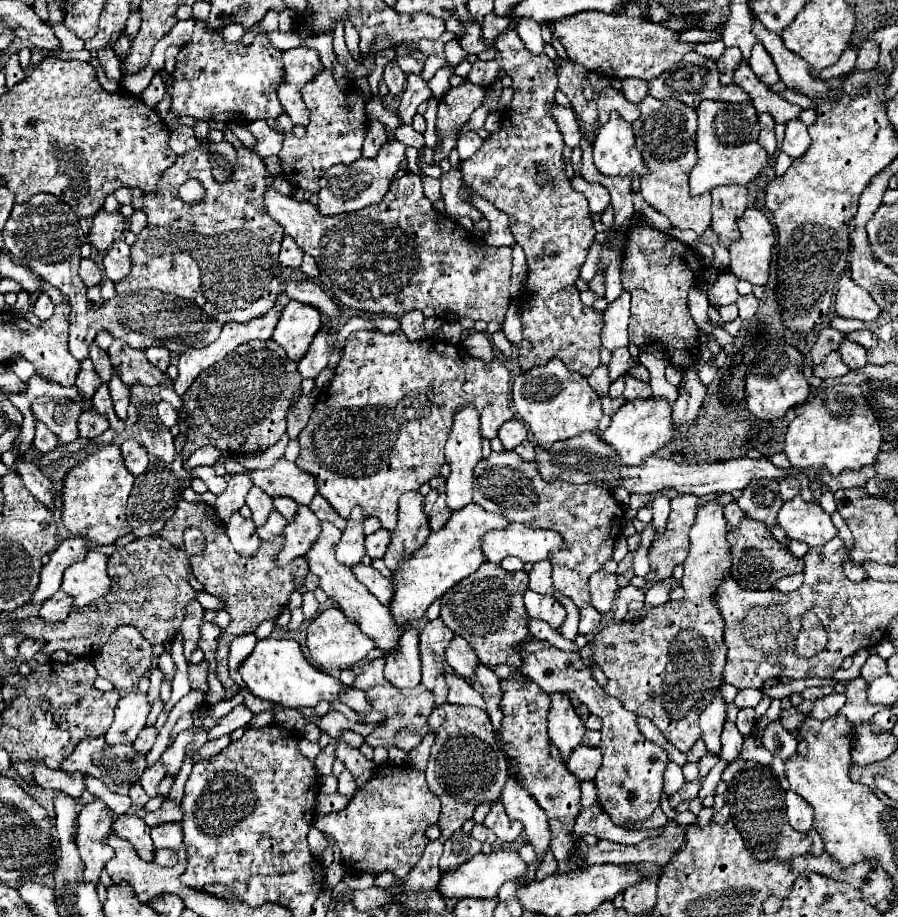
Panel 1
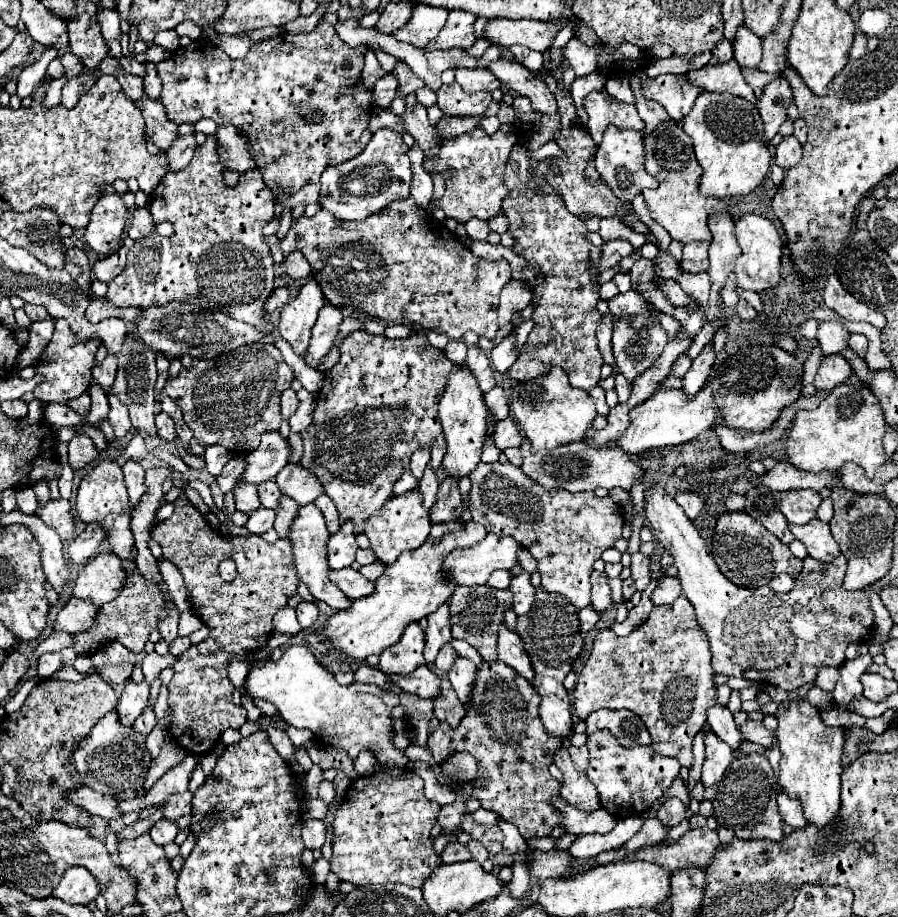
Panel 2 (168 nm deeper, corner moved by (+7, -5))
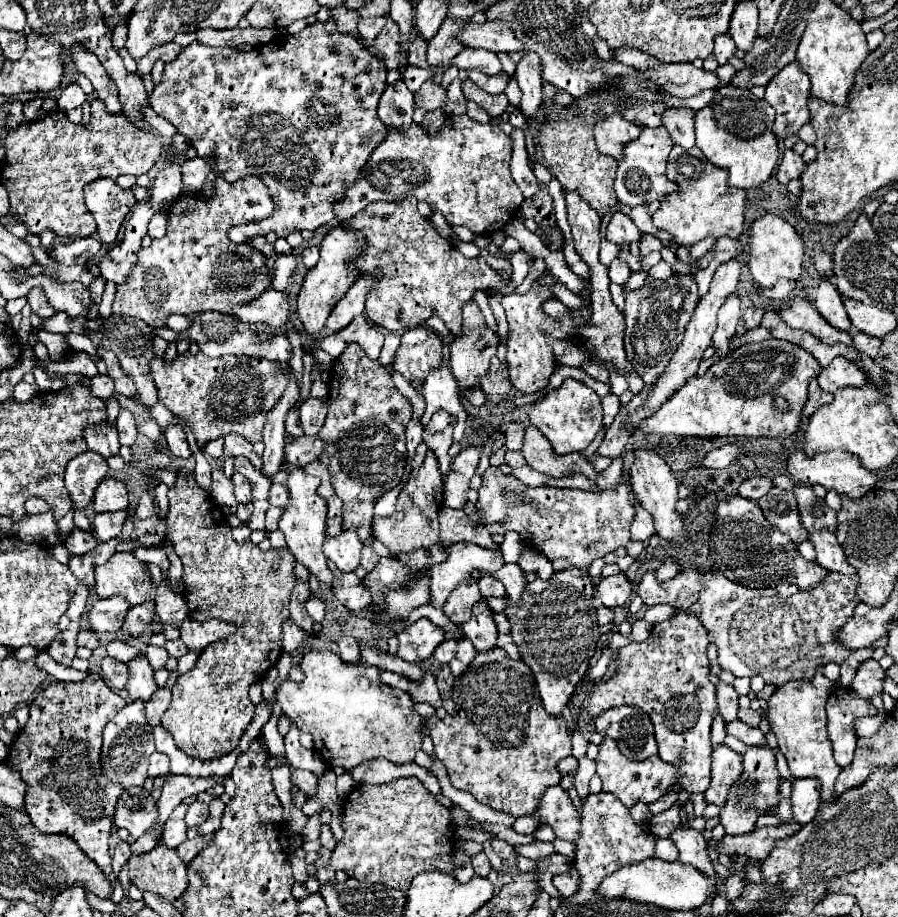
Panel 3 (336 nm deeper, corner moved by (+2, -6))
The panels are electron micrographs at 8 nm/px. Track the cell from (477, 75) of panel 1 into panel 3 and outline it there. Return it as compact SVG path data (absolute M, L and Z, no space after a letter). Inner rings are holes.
M469 71L467 75L469 75L469 79L471 79L477 87L485 89L485 91L491 93L491 95L499 95L499 93L503 93L505 87L507 87L507 83L509 83L509 79L511 79L507 73L489 77L489 75L481 73L481 71Z

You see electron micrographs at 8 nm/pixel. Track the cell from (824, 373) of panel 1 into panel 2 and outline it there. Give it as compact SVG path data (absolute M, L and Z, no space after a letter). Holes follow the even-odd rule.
M842 354L826 356L818 368L814 386L818 390L832 390L836 384L846 382L850 376L852 376L852 368Z

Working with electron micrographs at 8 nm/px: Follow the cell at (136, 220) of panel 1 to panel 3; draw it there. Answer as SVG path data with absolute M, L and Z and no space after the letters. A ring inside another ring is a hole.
M155 213L155 215L151 217L147 235L149 235L151 239L159 239L159 237L163 237L165 227L167 227L167 215L165 215L165 213Z

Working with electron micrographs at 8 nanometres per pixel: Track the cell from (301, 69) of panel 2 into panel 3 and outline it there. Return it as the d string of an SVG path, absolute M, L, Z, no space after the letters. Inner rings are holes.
M327 21L327 23L315 23L315 25L307 25L301 33L297 35L287 35L287 37L281 37L281 39L273 39L271 43L267 45L259 45L255 47L251 53L241 53L237 51L235 47L205 47L205 45L199 45L197 41L193 41L191 45L187 45L181 55L167 63L165 65L165 71L163 71L163 83L159 83L155 87L155 91L151 93L151 107L155 105L155 113L161 115L165 121L173 123L179 133L183 133L191 145L197 149L199 155L207 157L209 153L217 153L217 169L211 173L209 181L205 181L205 187L203 187L203 195L211 195L211 187L213 187L213 179L217 173L223 173L223 177L227 181L237 181L237 179L243 179L247 175L255 175L259 177L267 189L269 189L269 195L275 203L275 209L273 209L273 215L261 223L255 223L255 225L239 225L239 227L233 227L231 229L231 241L235 243L243 243L251 237L257 237L257 235L267 235L269 231L275 231L279 237L287 237L291 231L295 229L311 229L315 231L317 227L329 223L335 215L333 215L333 209L331 209L331 201L335 201L335 197L339 197L339 185L345 185L347 181L355 181L355 177L359 177L359 169L367 163L367 157L371 155L371 151L375 149L375 145L387 135L387 125L383 125L383 121L379 121L377 117L377 101L385 89L385 65L379 57L371 55L363 43L351 35L345 35L345 33L339 33L337 31L337 25L335 21Z

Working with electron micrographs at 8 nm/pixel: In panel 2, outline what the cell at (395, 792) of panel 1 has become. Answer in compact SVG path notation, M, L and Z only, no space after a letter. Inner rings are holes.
M380 768L374 776L356 778L334 814L334 840L332 840L332 872L354 886L368 884L406 884L420 888L426 876L438 866L442 866L440 854L434 850L434 840L430 836L436 824L440 804L430 802L422 794L422 778L408 768Z

